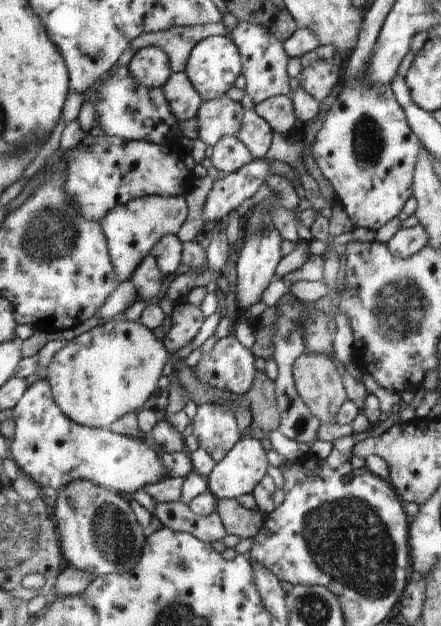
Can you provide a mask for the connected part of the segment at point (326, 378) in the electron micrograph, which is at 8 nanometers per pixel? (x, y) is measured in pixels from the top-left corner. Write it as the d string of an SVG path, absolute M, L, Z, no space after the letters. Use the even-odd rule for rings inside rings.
M304 353L297 359L292 375L295 377L294 381L301 400L308 405L309 411L319 419L319 422L338 423L337 411L348 401L348 395L347 389L344 388L343 377L333 359L329 355Z

